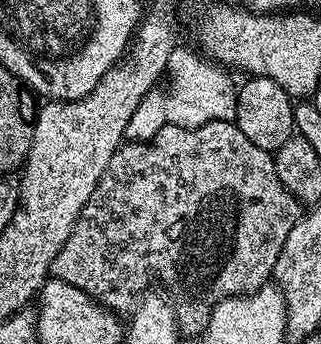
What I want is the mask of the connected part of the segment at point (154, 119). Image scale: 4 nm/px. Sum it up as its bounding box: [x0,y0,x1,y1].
[125,47,238,143]

